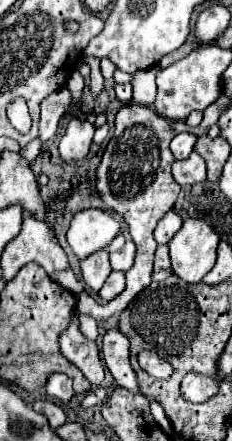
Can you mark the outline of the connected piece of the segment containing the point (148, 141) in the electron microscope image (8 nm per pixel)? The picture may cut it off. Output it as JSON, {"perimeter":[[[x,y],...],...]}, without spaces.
{"perimeter":[[[129,102],[117,112],[115,134],[109,140],[103,160],[97,168],[97,190],[101,194],[105,208],[111,208],[113,212],[123,216],[125,222],[129,224],[131,238],[137,246],[137,256],[133,268],[127,272],[127,288],[123,290],[123,294],[119,294],[105,306],[97,308],[97,302],[87,292],[81,292],[77,296],[77,310],[81,314],[93,316],[95,320],[109,320],[111,316],[119,316],[131,304],[131,300],[151,284],[153,254],[157,248],[153,240],[153,230],[157,222],[163,218],[163,214],[167,214],[167,210],[173,208],[179,194],[179,184],[171,176],[173,156],[169,150],[169,142],[179,132],[203,132],[203,130],[191,128],[179,120],[171,122],[155,114],[155,110],[149,104]]]}

